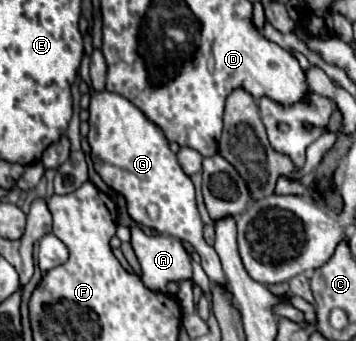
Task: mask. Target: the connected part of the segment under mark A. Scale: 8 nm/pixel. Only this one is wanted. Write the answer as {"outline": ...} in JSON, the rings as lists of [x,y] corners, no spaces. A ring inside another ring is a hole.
{"outline":[[[132,227],[130,229],[132,237],[130,237],[130,245],[138,257],[140,263],[140,281],[150,289],[150,291],[160,291],[166,293],[168,283],[176,281],[184,281],[192,277],[192,263],[191,256],[186,253],[186,249],[182,247],[180,239],[176,237],[168,237],[168,235],[146,235],[140,227]]]}

